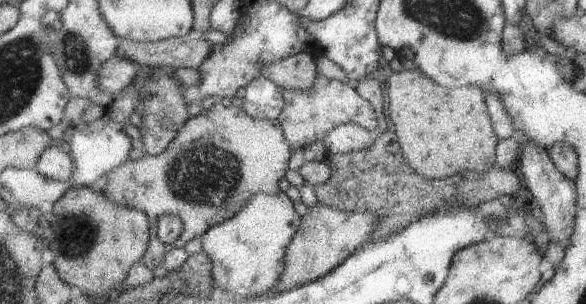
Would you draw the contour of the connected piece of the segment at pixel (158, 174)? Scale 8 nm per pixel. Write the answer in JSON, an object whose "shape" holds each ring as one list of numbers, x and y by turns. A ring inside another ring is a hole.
{"shape":[[218,100,210,109,202,108,198,115,190,118,180,130,178,137,160,155,144,154,140,159,128,159,123,166,108,173,106,187,101,192,120,207,132,207,148,214,151,219,151,237,143,262,153,271,165,263,169,251,186,247,186,243,190,243,192,239,200,240,211,227,220,225,239,214,257,193,268,195,280,193,278,183,282,177,286,178,290,157,292,157,292,146,284,135,279,120,256,119,248,115,243,108],[164,215,179,217,183,223,181,235,171,244,160,243,158,239,158,219]]}

